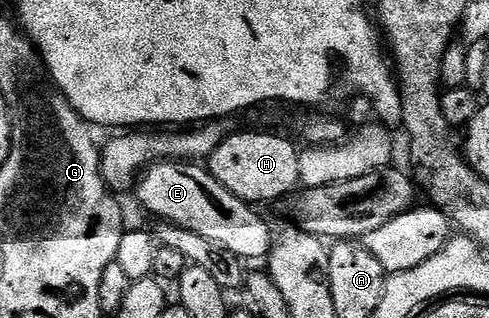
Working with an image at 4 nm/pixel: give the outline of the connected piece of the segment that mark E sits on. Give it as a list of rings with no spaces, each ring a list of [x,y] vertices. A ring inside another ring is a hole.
[[[184,161],[155,162],[141,175],[136,193],[147,215],[174,223],[180,228],[191,230],[204,236],[218,246],[232,252],[238,258],[265,259],[274,244],[275,235],[270,234],[270,226],[257,214],[253,205],[241,202],[224,184],[210,175],[209,169]]]

